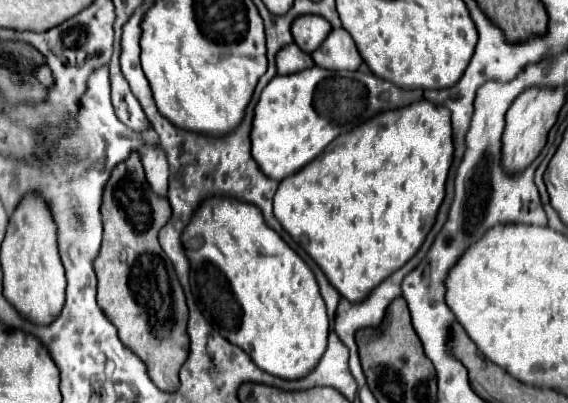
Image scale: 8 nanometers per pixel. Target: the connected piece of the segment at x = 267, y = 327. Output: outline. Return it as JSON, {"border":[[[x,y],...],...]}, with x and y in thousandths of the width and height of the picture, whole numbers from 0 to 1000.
{"border":[[[371,486],[350,506],[319,581],[326,635],[336,655],[333,700],[343,749],[379,819],[407,854],[428,864],[442,893],[491,938],[519,943],[555,913],[576,864],[579,789],[558,695],[530,635],[477,571],[452,511],[403,486]]]}

